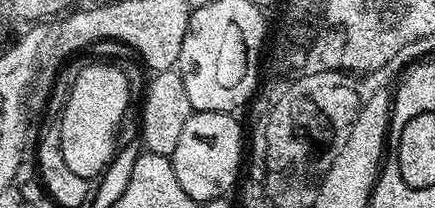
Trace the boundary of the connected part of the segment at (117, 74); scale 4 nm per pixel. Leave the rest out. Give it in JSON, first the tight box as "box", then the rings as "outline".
{"box":[61,63,131,180],"outline":[[[111,63],[80,66],[61,117],[61,154],[77,177],[98,180],[98,175],[110,165],[111,154],[115,151],[115,134],[119,131],[119,122],[127,115],[130,103],[131,83],[121,68]]]}

